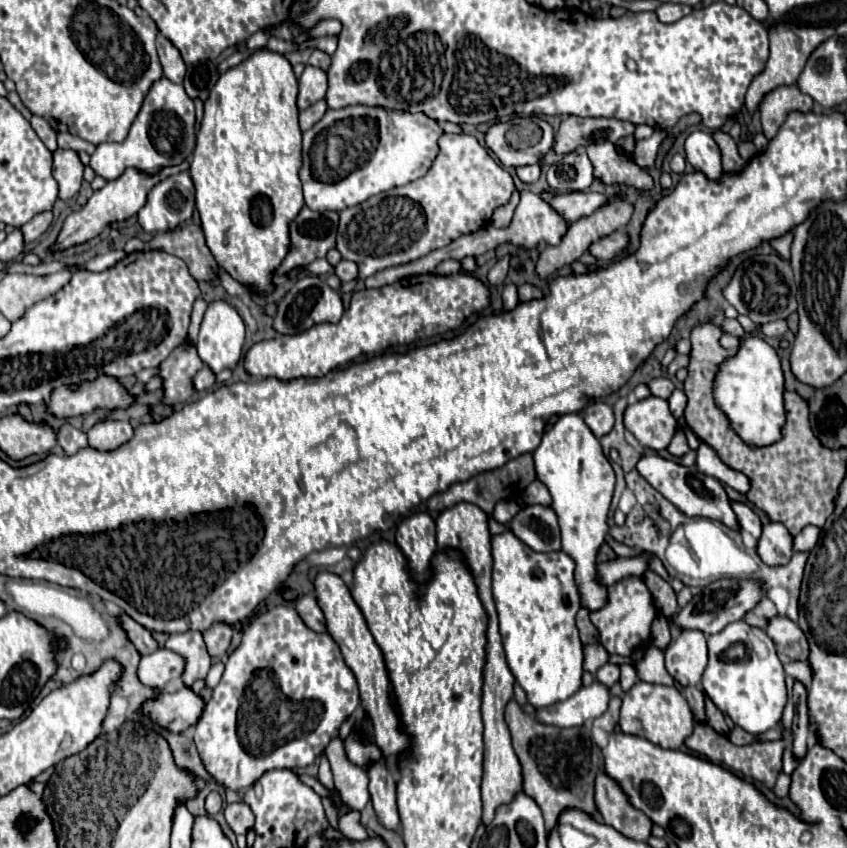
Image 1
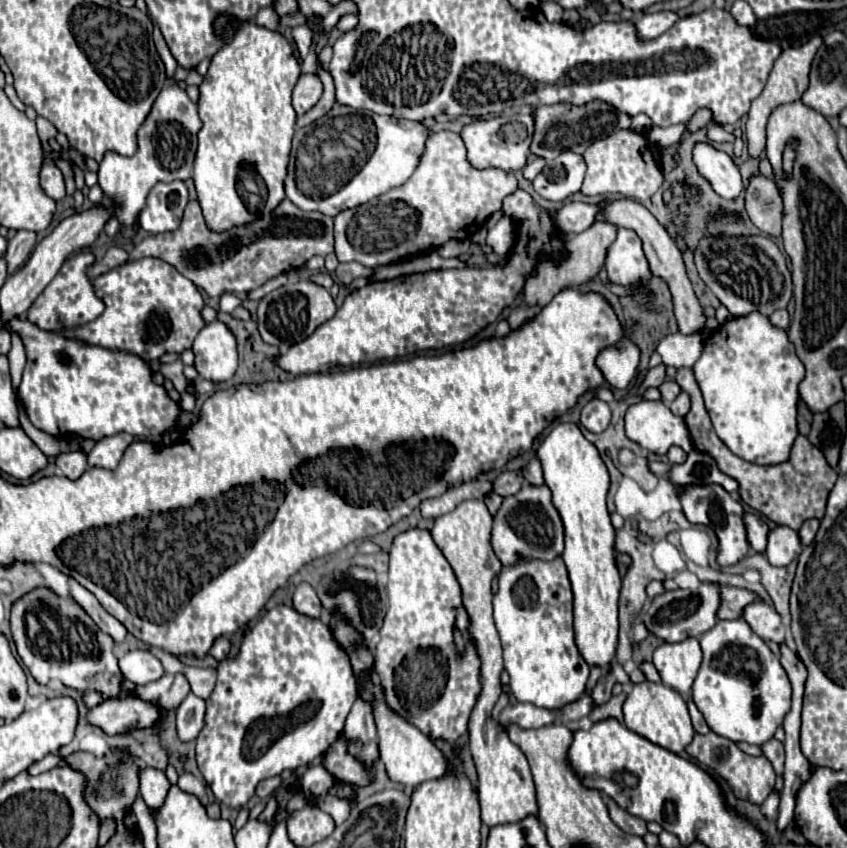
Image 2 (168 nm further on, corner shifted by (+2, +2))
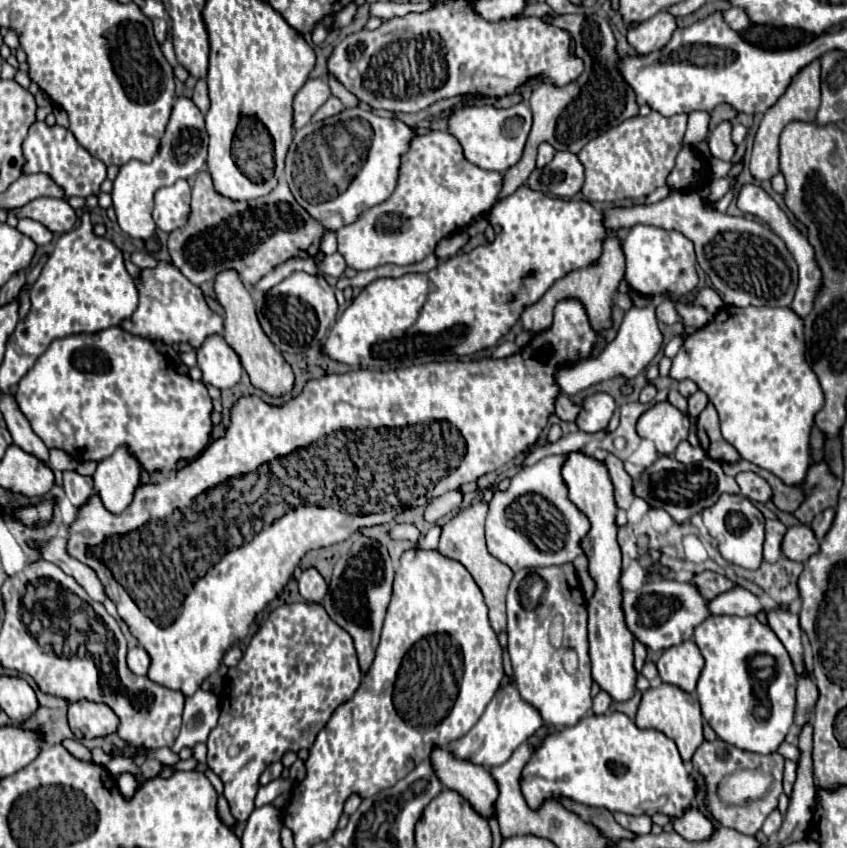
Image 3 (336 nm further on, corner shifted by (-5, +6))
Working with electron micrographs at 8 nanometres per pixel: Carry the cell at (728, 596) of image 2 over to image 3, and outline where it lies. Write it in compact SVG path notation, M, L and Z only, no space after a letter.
M703 571L703 573L697 573L693 579L691 579L691 585L695 585L699 589L699 593L709 601L713 599L713 595L719 595L721 591L729 591L729 587L733 587L733 583L725 577L725 575L719 575L719 573L713 573L713 571Z

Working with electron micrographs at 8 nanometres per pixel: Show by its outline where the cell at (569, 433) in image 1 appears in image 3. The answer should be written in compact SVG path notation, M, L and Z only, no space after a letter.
M571 453L563 467L563 479L569 487L569 499L585 515L589 515L591 531L585 537L585 555L589 557L589 575L597 583L595 595L587 603L589 611L589 655L593 663L593 681L611 695L613 701L629 701L635 695L637 671L633 667L633 635L625 627L625 619L621 615L621 549L617 543L617 525L615 525L615 497L613 497L613 483L609 479L607 467L591 459L583 453Z

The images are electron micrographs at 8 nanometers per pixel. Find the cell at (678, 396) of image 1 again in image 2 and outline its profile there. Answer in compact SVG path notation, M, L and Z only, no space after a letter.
M680 393L672 403L670 403L670 409L672 409L672 413L674 415L680 415L680 417L684 417L686 413L688 413L688 409L690 409L690 397L688 397L688 393Z

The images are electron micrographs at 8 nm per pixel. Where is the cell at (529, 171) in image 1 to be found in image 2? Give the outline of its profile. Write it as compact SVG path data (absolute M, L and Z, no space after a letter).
M534 159L534 161L530 161L526 167L524 167L524 177L528 179L528 181L532 181L540 171L542 171L542 167L544 167L544 159Z

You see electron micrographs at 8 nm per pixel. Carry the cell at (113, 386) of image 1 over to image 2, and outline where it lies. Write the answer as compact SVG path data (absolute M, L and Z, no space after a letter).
M14 317L4 327L16 331L26 347L28 361L18 395L38 429L54 437L70 433L94 441L122 431L138 439L156 439L176 423L178 403L166 395L164 387L152 383L148 363L136 355L90 347L60 333L42 331L24 317Z

